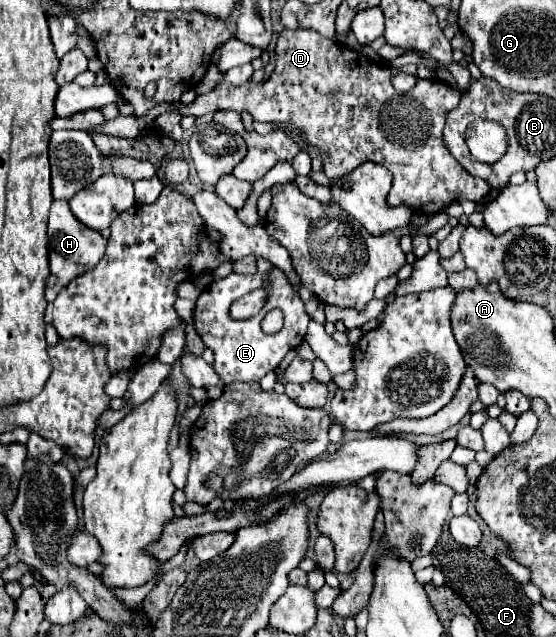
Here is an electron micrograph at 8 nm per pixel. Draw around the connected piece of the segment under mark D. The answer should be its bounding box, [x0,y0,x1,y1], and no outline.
[95,29,491,215]

